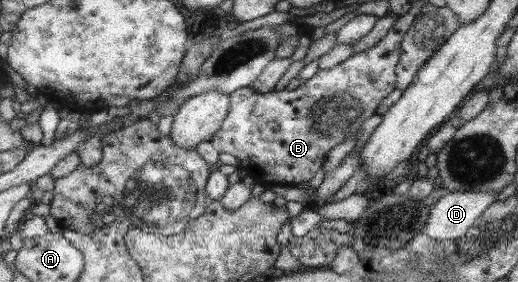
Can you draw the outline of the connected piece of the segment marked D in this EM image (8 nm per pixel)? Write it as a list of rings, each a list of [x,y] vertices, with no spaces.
[[[449,191],[432,206],[422,236],[443,242],[467,236],[498,195],[498,191]]]

